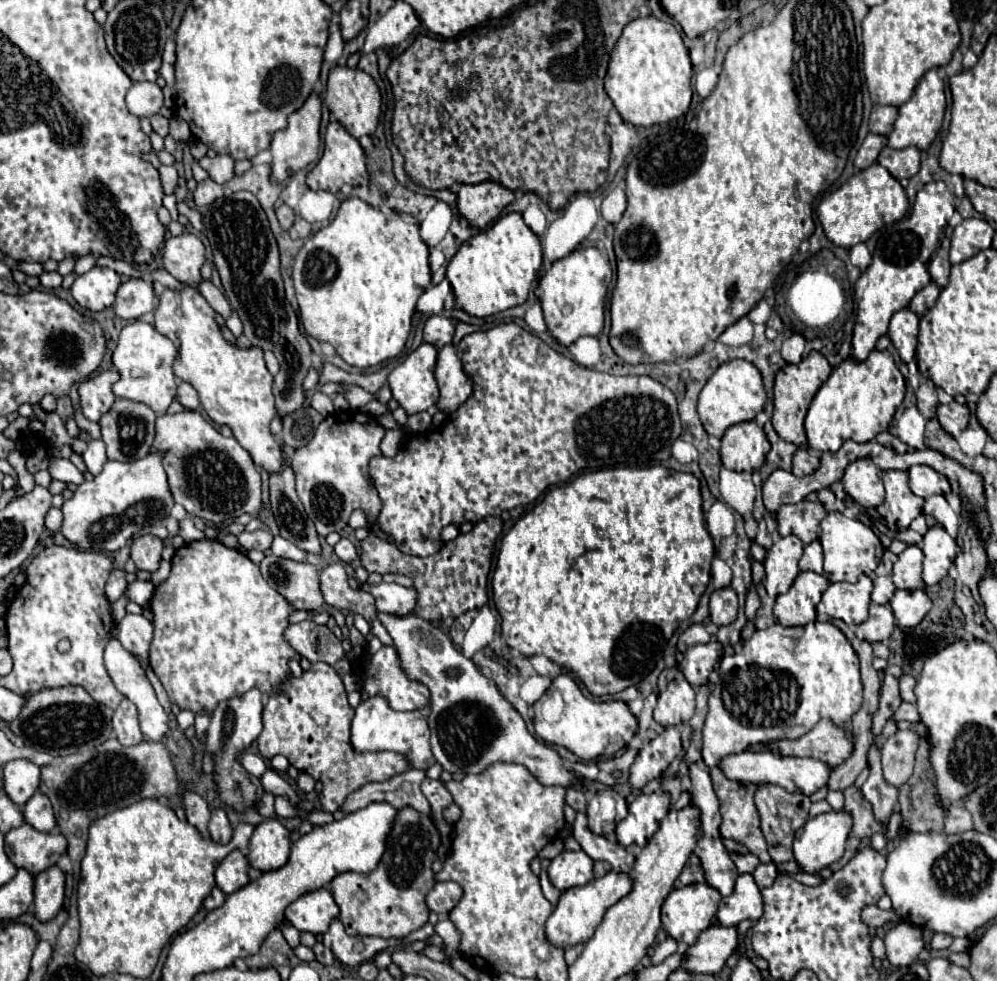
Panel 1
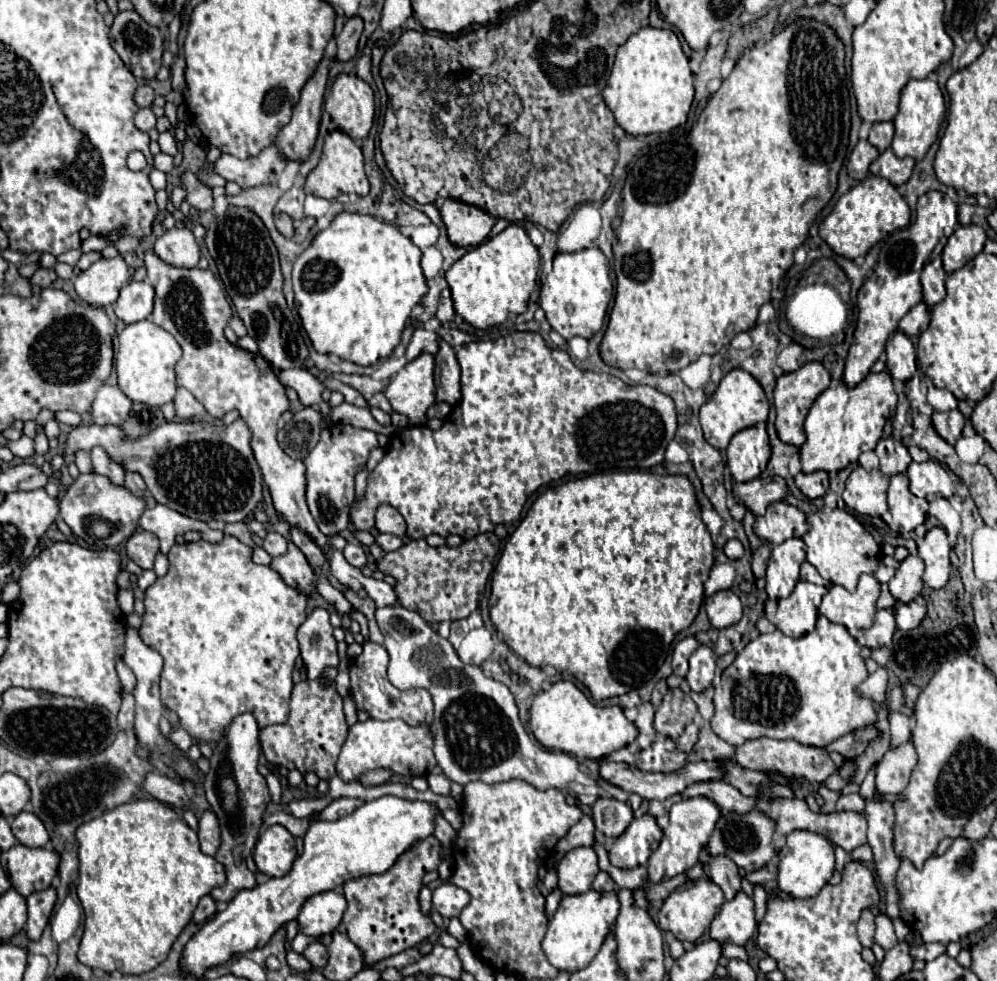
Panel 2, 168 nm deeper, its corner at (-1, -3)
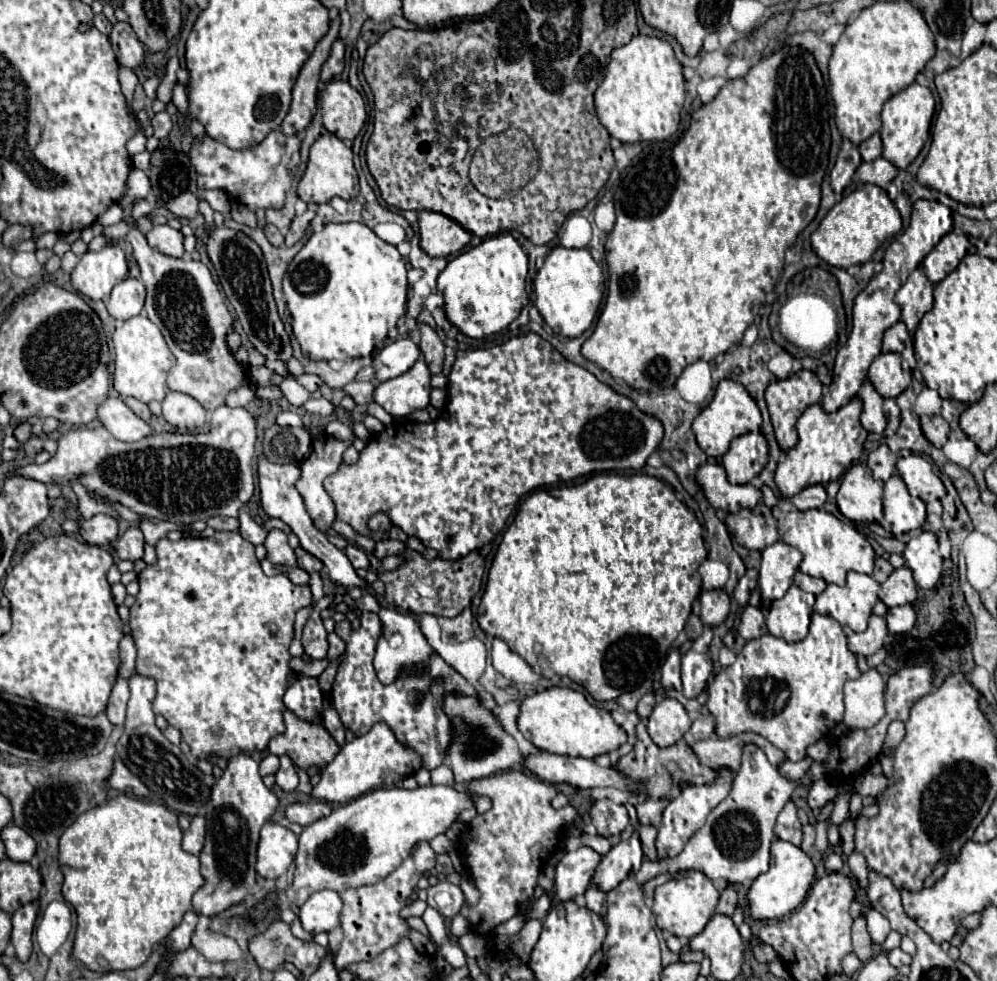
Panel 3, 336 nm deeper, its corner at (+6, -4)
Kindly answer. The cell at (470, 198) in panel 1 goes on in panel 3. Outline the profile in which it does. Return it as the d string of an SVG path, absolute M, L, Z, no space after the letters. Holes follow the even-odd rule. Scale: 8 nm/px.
M419 211L419 247L429 257L447 257L467 247L471 233L453 219L435 213Z

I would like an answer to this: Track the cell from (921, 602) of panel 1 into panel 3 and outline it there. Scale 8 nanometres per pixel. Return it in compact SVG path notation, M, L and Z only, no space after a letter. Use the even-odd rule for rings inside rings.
M911 605L893 607L889 609L885 619L887 619L889 633L905 633L915 625L915 609Z

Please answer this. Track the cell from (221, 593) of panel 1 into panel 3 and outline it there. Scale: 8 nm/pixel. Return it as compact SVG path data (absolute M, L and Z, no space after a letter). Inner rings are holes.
M217 531L213 537L181 537L179 541L169 541L161 539L155 545L157 551L157 563L147 565L139 573L139 593L135 597L135 605L129 609L129 627L131 635L137 647L137 673L143 677L151 677L157 683L157 697L153 703L155 715L163 715L169 725L181 731L183 741L189 745L191 755L195 759L209 759L211 755L231 759L239 753L253 753L253 751L263 751L267 743L275 737L285 733L285 723L283 723L283 693L289 685L289 645L293 639L293 623L295 623L295 613L303 607L309 607L313 603L313 595L309 585L295 585L287 575L273 575L267 577L259 565L259 559L255 557L255 545L251 541L245 541L239 533L235 531Z

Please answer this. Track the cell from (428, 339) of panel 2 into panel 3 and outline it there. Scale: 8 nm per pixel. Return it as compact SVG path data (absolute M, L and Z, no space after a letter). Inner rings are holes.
M409 337L387 343L373 357L373 363L371 363L373 379L377 377L377 381L387 381L387 379L403 375L405 371L411 369L411 365L417 361L419 355L421 355L419 347Z

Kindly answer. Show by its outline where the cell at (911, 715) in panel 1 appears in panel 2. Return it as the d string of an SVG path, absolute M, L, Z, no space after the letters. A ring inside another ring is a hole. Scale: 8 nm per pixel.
M872 724L872 726L868 726L868 728L858 728L858 730L850 732L848 736L842 736L840 740L836 740L836 744L826 746L824 750L826 750L826 752L836 750L836 752L840 752L844 758L854 758L854 756L860 756L860 754L866 750L868 742L870 742L872 738L876 738L876 736L878 736L878 728Z

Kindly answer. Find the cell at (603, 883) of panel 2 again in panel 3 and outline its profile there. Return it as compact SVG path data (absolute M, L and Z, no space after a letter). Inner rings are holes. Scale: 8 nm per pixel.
M593 885L587 889L585 893L585 899L587 899L587 909L597 913L599 917L605 917L607 913L607 901L605 901L605 893L601 893L599 889L595 889Z

